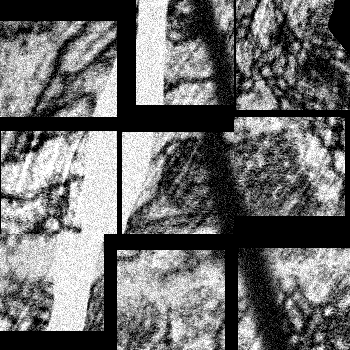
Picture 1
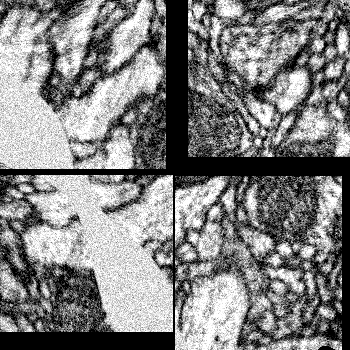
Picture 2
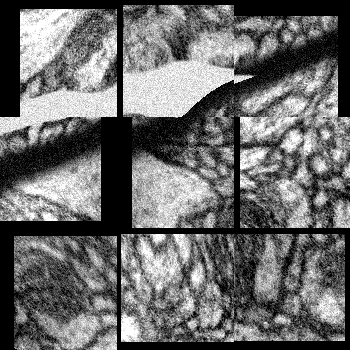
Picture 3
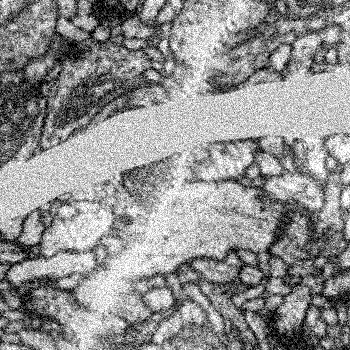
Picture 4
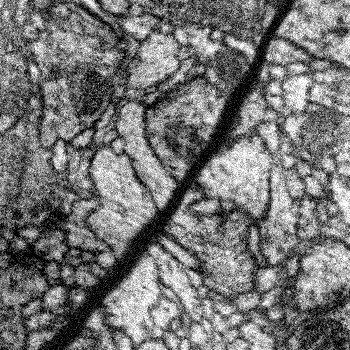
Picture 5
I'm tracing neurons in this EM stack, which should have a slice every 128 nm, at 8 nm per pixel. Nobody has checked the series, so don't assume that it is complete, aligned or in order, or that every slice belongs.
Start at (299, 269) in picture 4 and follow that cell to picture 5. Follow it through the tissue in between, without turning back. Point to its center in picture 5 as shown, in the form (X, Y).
(83, 278)

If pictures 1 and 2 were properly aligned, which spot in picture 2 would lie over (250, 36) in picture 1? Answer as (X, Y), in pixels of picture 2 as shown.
(306, 3)

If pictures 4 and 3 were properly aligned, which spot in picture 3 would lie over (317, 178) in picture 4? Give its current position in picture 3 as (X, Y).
(296, 213)

